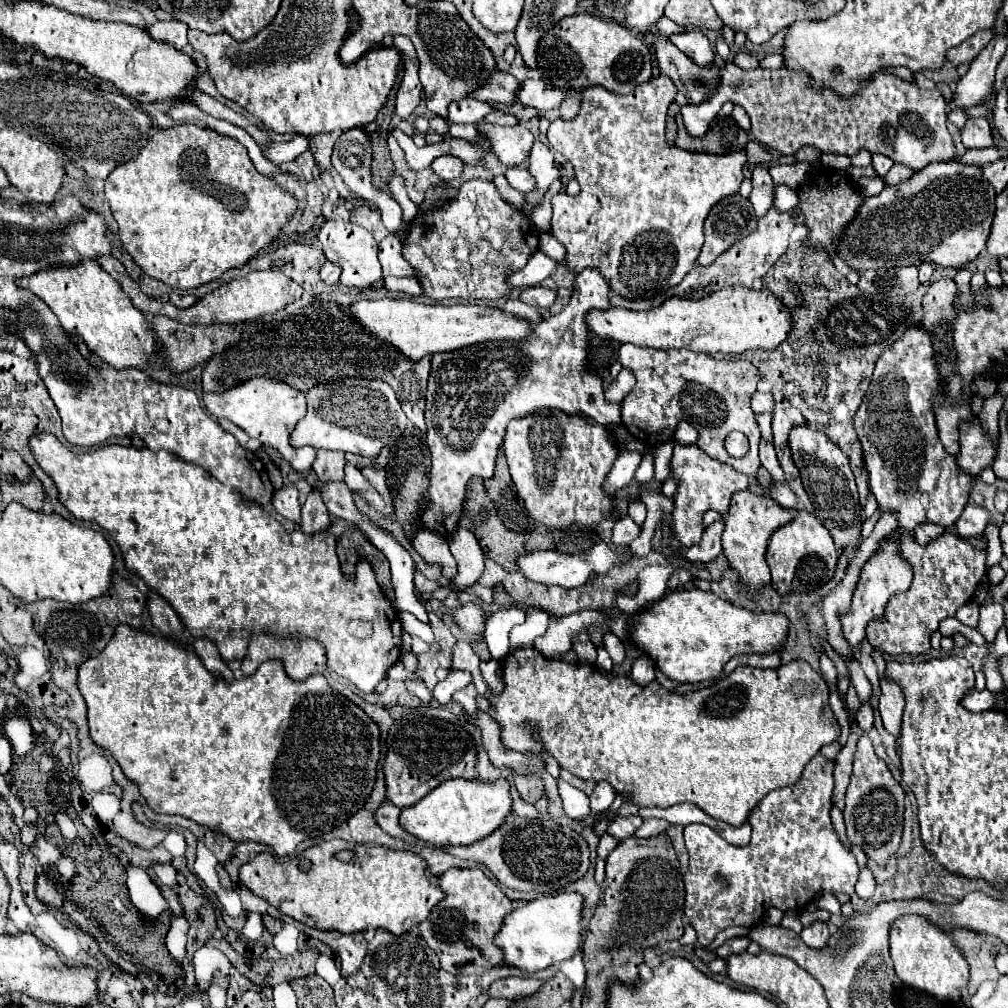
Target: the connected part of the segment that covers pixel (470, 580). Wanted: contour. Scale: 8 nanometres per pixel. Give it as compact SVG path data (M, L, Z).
M459 527L453 531L453 535L447 537L449 549L457 561L457 575L451 579L451 585L447 585L449 591L471 587L479 575L483 573L483 559L481 559L481 547L477 539L465 529Z

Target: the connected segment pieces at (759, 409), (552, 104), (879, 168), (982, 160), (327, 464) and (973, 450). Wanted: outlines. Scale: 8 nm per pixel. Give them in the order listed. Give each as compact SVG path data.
M757 391L757 395L751 399L751 407L755 409L755 413L769 413L773 415L775 409L775 399L771 391Z
M541 77L525 79L519 91L519 103L535 107L539 113L547 113L549 109L559 109L559 105L569 97L571 91L563 91L559 87L549 85Z
M873 155L873 169L877 171L879 177L885 177L887 171L893 167L893 161L885 155Z
M987 147L987 149L967 149L965 155L957 157L955 161L961 161L961 163L971 163L971 165L977 165L977 167L983 167L983 165L989 165L997 159L1003 157L1003 151L997 151L995 147Z
M321 449L317 451L313 471L317 473L319 481L343 481L343 467L345 453L327 453Z
M979 419L973 425L961 427L961 453L957 455L957 463L971 475L979 475L983 467L991 465L995 459L995 447L985 437Z

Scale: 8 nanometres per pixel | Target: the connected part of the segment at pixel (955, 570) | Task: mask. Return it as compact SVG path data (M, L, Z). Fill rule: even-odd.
M901 531L897 541L901 541L901 543L897 543L901 559L911 565L913 583L911 583L911 587L907 591L891 595L881 619L873 619L873 621L867 623L867 639L869 639L869 643L873 647L879 647L879 649L883 649L885 653L891 653L891 655L899 655L899 653L913 653L913 655L927 653L931 649L931 643L929 643L931 641L931 633L935 633L939 629L939 623L943 619L947 619L947 617L953 617L955 611L961 605L973 601L975 589L977 589L977 585L981 583L981 579L987 573L987 565L985 565L987 551L981 551L981 549L973 547L967 539L957 537L953 533L943 533L941 537L931 539L927 545L919 545L911 531Z

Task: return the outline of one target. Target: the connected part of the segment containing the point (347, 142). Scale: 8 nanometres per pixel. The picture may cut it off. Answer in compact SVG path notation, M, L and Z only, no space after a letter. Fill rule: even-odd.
M349 129L349 131L345 131L345 133L339 137L339 141L335 143L335 149L333 149L333 167L339 171L339 175L341 175L341 177L345 179L345 183L347 183L347 187L349 187L357 197L361 197L361 199L365 199L365 201L369 201L369 203L373 203L373 205L379 207L383 225L385 225L391 233L395 233L395 231L403 225L401 207L391 199L389 191L383 191L383 189L373 187L373 183L371 183L371 151L373 151L373 149L371 149L371 141L369 141L367 133L361 131L361 129Z

